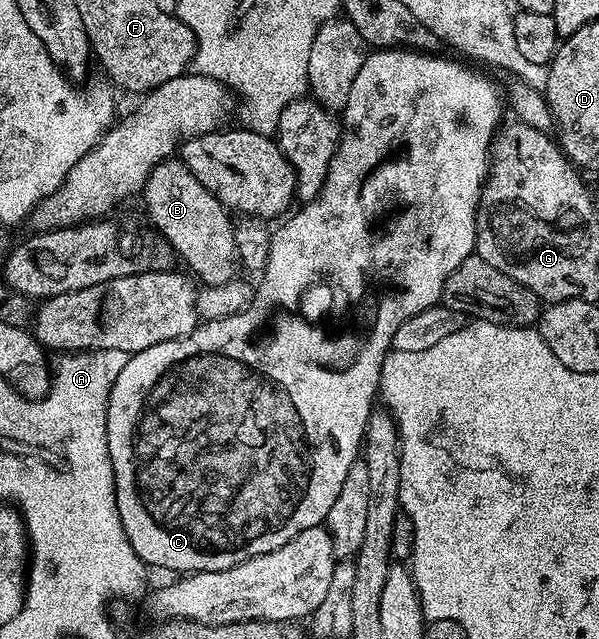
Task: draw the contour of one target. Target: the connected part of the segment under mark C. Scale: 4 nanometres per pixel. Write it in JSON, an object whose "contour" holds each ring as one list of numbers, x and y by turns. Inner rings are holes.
{"contour":[[375,49,368,54,365,65,361,65,357,77,353,80,353,89,349,89,349,101,341,109,341,134,339,137,339,144,335,150,334,157,331,158,331,164,327,170,327,176,323,182,323,188,320,189,319,195,316,199,312,199,303,205,303,209,296,213,287,224,284,225,283,231,275,231,271,237,271,259,291,259,296,255,299,259,315,259,315,268,312,271,303,271,299,275,300,291,290,291,289,288,283,287,279,291,279,299,285,306,291,307,292,315,283,315,275,324,272,325,268,331,262,331,263,319,259,315,251,315,252,313,240,313,238,315,230,315,224,319,208,319,200,322,198,327,194,327,190,333,180,339,170,339,169,341,161,341,161,345,153,345,144,351,138,351,136,355,130,356,125,365,125,369,121,369,121,373,117,373,117,381,113,381,113,389,111,396,107,402,107,444,109,445,109,457,113,465,113,473,115,474,115,500,117,501,117,513,121,517,121,525,125,529,125,537,129,537,129,545,133,545,133,553,137,553,137,557,141,562,147,564,148,568,155,569,155,567,164,567,167,571,179,571,175,573,194,573,197,571,228,571,231,567,237,566,238,563,243,563,246,559,252,559,258,555,269,553,273,549,277,549,281,545,285,545,293,537,297,537,297,533,301,533,305,529,313,529,320,526,326,520,329,509,333,509,333,501,337,501,337,493,341,493,341,484,345,482,345,476,349,473,349,465,353,465,360,458,361,448,365,442,367,434,367,422,371,416,371,412,377,403,377,396,379,395,379,379,381,377,381,369,383,362,387,356,387,352,392,350,391,338,393,333,397,333,397,325,401,325,401,321,409,321,409,317,413,317,417,313,421,313,425,309,436,306,442,300,443,290,445,289,445,281,449,281,449,277,453,273,453,269,457,269,457,265,461,265,461,261,465,261,475,250,475,214,479,212,479,196,482,195,484,186,487,182,489,174,489,160,491,157,491,141,495,138,497,128,500,126,501,120,504,118,503,107,505,111,505,99,495,88,495,83,491,79,486,79,479,71,474,71,471,67,466,67,463,63,454,63,451,59,442,59,442,54,428,53,426,51,408,51,406,49],[331,307,335,311,339,311,339,320,332,325,331,331,327,327,323,327,331,319]]}

